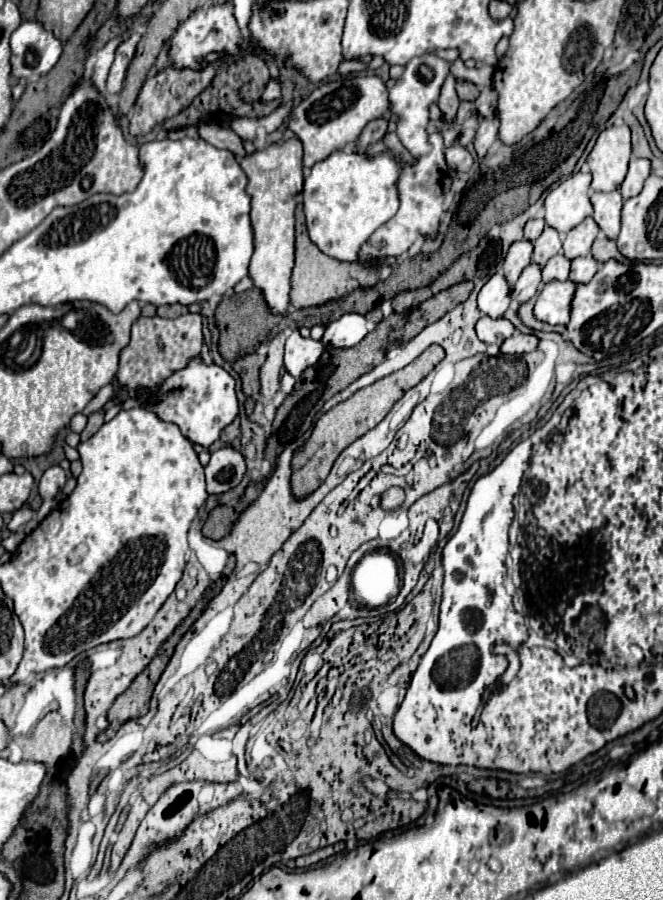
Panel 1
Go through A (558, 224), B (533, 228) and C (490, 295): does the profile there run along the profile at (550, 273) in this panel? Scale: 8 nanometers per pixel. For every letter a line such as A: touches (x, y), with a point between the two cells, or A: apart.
A: apart
B: apart
C: apart

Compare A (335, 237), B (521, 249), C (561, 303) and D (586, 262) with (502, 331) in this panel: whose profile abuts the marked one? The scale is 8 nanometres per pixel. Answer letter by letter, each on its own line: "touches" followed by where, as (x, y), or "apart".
A: apart
B: apart
C: apart
D: apart

